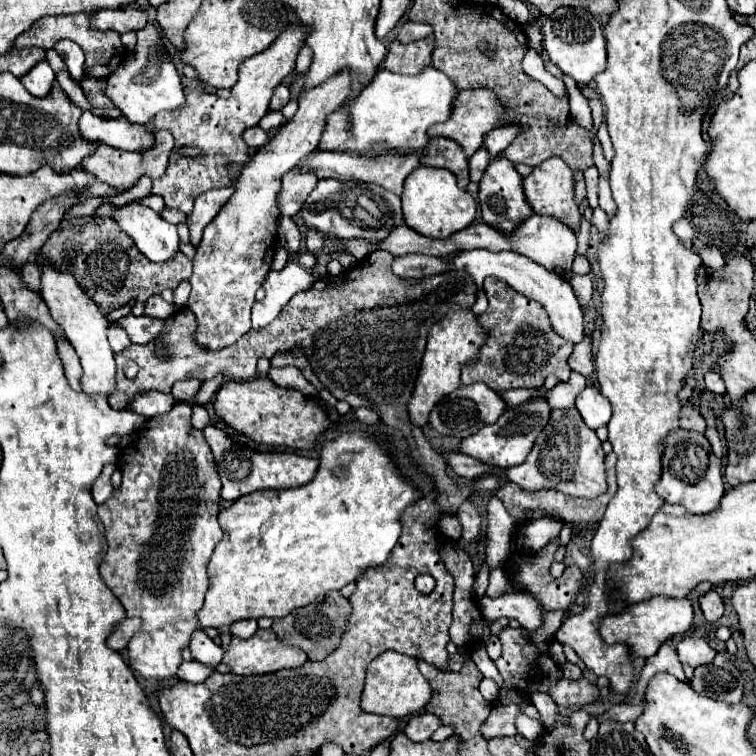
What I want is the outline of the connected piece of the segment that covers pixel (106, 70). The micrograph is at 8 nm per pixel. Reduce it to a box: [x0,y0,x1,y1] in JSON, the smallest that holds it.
[15,13,125,77]

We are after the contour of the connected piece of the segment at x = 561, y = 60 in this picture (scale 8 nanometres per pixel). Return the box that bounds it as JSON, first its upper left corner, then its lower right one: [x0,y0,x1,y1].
[541,7,607,87]

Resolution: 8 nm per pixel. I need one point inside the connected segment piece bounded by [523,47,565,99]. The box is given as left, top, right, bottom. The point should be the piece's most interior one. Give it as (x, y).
(533, 65)

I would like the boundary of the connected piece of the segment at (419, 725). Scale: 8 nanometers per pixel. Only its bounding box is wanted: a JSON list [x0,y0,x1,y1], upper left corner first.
[403,713,441,741]

